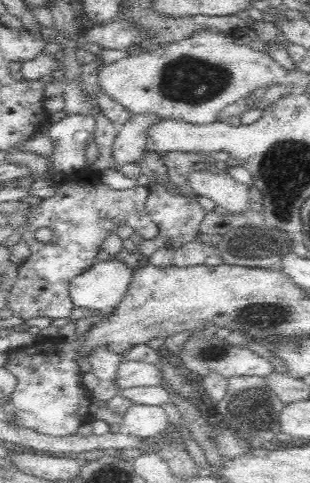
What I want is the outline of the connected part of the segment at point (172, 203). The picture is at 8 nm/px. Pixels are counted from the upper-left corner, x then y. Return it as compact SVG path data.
M158 183L151 188L150 197L148 197L146 203L146 211L148 211L152 220L158 224L160 233L158 233L158 237L154 237L152 240L144 240L137 246L137 256L141 263L146 262L158 249L164 247L166 241L172 241L172 247L176 247L191 240L194 236L198 236L199 231L197 229L205 209L199 203L192 202L176 191L167 189L164 185Z

